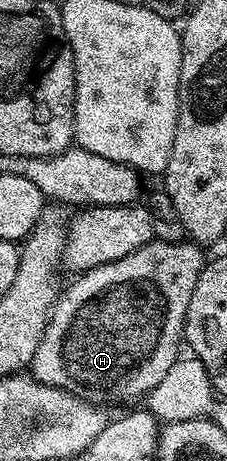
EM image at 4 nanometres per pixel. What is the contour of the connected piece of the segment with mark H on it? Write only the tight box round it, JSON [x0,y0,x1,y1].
[30,239,206,403]

